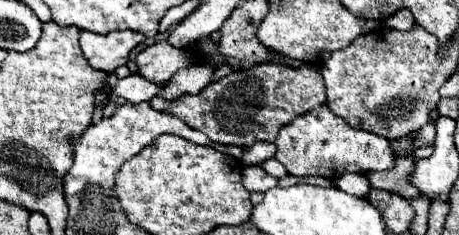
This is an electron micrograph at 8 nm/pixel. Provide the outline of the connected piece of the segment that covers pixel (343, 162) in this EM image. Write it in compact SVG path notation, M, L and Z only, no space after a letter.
M326 104L286 124L280 130L274 144L276 144L276 160L282 162L288 174L294 176L336 178L344 172L364 174L374 170L390 170L390 166L394 166L396 160L386 138L348 126L348 122L332 114Z

